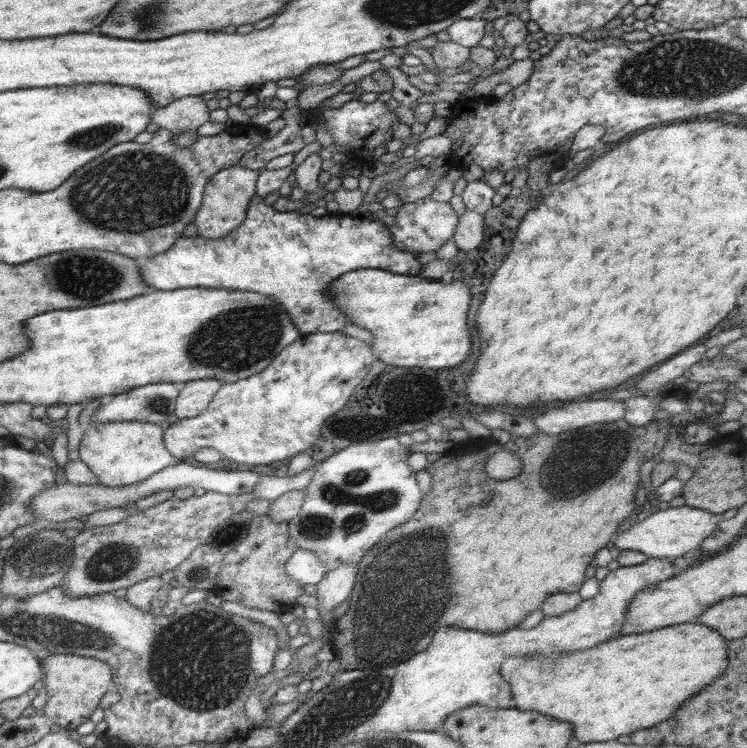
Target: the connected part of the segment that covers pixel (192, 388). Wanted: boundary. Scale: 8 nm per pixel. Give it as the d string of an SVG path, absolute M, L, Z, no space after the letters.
M217 379L189 380L181 384L173 414L178 419L191 418L203 412L223 382Z

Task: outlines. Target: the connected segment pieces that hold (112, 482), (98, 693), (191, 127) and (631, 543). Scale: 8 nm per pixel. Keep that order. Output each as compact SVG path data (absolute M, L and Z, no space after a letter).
M136 420L89 423L83 431L78 459L96 476L99 485L111 488L132 485L175 464L163 442L164 430L158 424Z
M69 654L42 655L42 660L42 680L47 694L44 716L60 730L73 731L89 720L91 712L100 704L101 696L112 688L111 670L105 662Z
M201 95L182 96L150 112L150 122L171 133L195 131L208 121L210 111Z
M687 505L668 507L658 510L630 526L613 537L614 548L621 550L635 550L648 556L648 558L669 558L683 556L691 549L699 548L700 540L703 540L715 527L719 517L710 512L693 508Z

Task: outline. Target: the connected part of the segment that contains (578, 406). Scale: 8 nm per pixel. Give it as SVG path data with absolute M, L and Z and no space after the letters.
M585 400L569 402L563 406L547 406L547 412L533 416L533 424L539 433L559 434L575 428L583 428L597 422L613 422L623 418L625 403L622 400Z

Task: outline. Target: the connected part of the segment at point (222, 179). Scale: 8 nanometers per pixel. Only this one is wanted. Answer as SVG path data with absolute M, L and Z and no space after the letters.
M240 164L221 169L213 174L203 188L202 204L195 214L193 223L197 236L207 238L207 240L223 238L228 232L237 228L247 216L249 202L255 196L258 175L258 171L243 168Z

